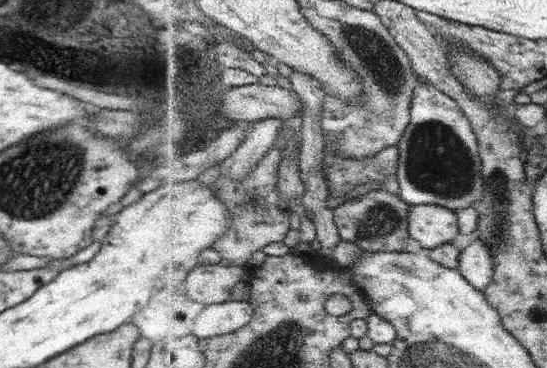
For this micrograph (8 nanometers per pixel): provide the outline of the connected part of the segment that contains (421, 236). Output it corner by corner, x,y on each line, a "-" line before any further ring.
413,205
409,215
409,230
412,238
421,243
423,248
434,249
449,242
461,234
460,216
457,211
438,205

